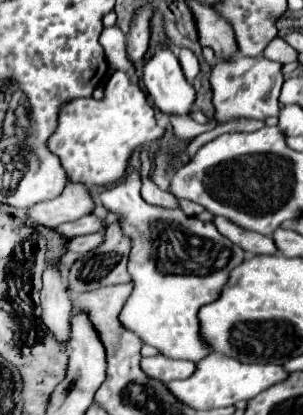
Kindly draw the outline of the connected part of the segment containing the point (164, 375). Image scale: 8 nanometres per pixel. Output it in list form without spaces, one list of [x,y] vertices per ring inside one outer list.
[[[162,354],[152,356],[152,358],[142,358],[142,372],[154,380],[170,382],[176,378],[188,378],[194,372],[196,364],[186,362],[186,360],[172,360]]]

